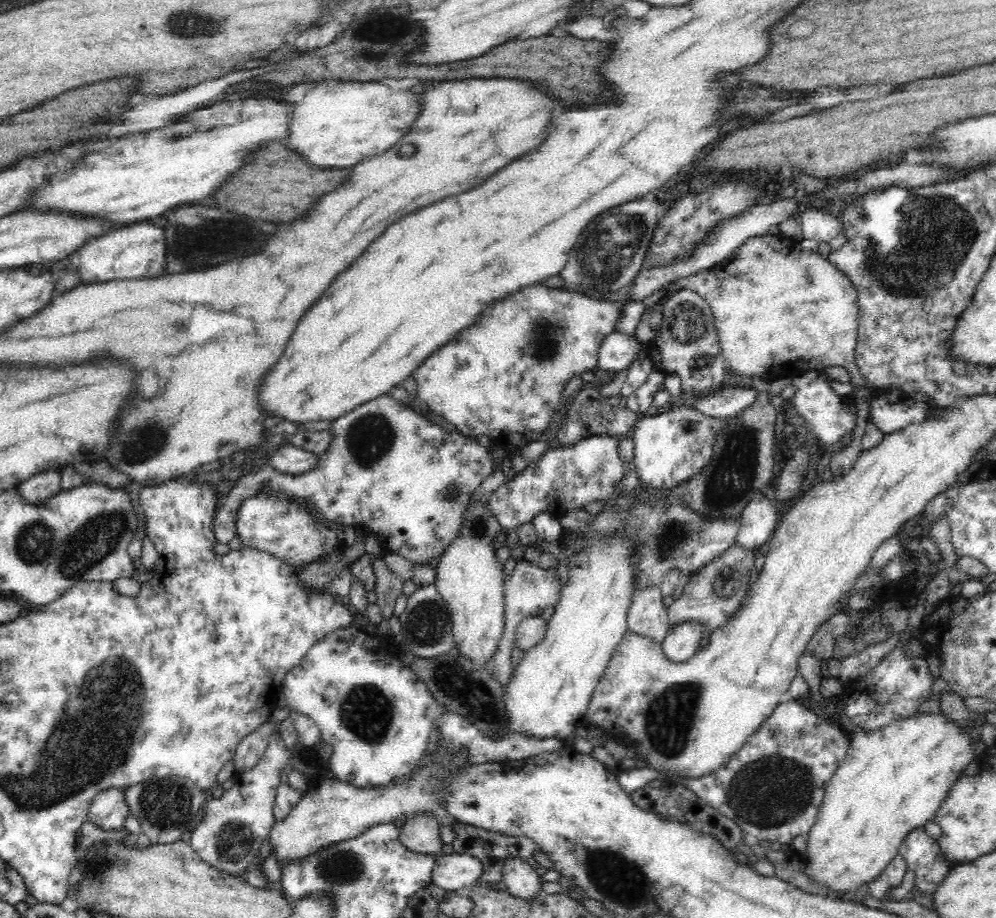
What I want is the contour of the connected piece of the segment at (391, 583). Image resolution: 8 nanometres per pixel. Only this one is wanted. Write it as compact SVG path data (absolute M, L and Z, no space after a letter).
M383 558L373 562L373 574L375 577L375 592L378 596L377 604L381 608L383 618L390 619L394 614L394 605L398 596L402 593L405 580L398 574L390 572Z

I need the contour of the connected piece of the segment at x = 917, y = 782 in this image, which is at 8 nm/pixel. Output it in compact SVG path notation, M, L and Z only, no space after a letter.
M942 714L914 715L907 719L891 722L888 726L875 731L866 732L860 729L860 727L856 728L850 736L850 746L846 756L839 764L838 770L836 770L834 776L830 779L830 784L826 788L816 822L808 830L806 850L803 853L806 877L812 879L814 883L826 887L826 891L830 893L828 897L840 900L842 895L846 893L859 893L858 890L862 886L869 886L873 880L876 880L878 875L882 874L884 869L894 860L894 857L899 854L899 846L908 836L908 833L914 829L924 828L928 821L932 821L934 812L940 808L940 804L944 802L944 798L946 798L950 788L961 778L960 770L974 759L974 755L972 755L972 740L974 740L974 737L966 730L968 730L968 727L958 727L954 721L944 718Z

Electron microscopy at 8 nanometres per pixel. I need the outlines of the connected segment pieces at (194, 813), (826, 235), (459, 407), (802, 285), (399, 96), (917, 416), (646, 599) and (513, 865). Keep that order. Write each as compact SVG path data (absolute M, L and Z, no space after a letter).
M150 776L146 779L123 790L129 814L137 818L142 832L148 836L152 845L167 845L180 841L184 832L193 831L198 824L203 806L207 802L204 791L186 777Z
M811 206L808 210L802 209L798 215L798 222L804 239L817 240L819 243L830 242L841 231L840 219L824 211L813 209Z
M539 283L530 284L530 286L524 286L522 290L513 292L510 296L506 296L506 299L495 301L491 303L483 312L478 316L478 319L472 326L467 326L458 330L444 346L434 350L428 358L413 372L413 376L416 379L418 389L418 399L422 402L426 402L429 410L442 416L446 422L455 426L456 432L461 435L466 435L472 439L476 439L477 436L489 436L494 445L503 449L516 448L519 450L532 444L532 442L540 441L541 436L546 431L550 424L550 420L556 416L556 412L560 408L560 401L563 389L574 376L580 376L580 373L595 368L596 364L596 352L598 352L598 346L602 342L603 338L606 338L608 334L614 332L614 326L618 322L618 316L620 316L620 304L611 304L610 302L594 300L590 296L576 293L574 291L568 291L566 288L551 289L547 286L542 286Z
M784 233L752 236L738 245L726 261L668 284L663 297L652 307L645 308L640 317L636 328L638 341L648 343L660 333L664 304L681 288L702 295L709 305L728 370L734 370L742 376L760 376L765 380L772 370L787 369L796 361L811 363L821 369L826 366L842 366L849 373L849 382L854 384L853 392L870 388L854 360L858 336L858 298L854 285L818 251L805 251L800 242Z
M326 79L317 85L310 85L308 94L296 104L289 118L289 137L284 143L287 148L304 157L310 165L326 168L346 169L360 164L362 160L382 156L405 134L410 132L420 114L421 96L410 90L393 90L377 81L358 82L342 79Z
M878 389L870 400L868 422L886 436L908 425L922 424L929 407L926 396L916 391L906 395L898 389Z
M660 587L636 591L626 612L626 630L649 637L661 645L671 625L662 603Z
M510 857L505 860L502 867L501 880L512 897L523 901L536 898L542 888L542 879L536 873L533 862Z

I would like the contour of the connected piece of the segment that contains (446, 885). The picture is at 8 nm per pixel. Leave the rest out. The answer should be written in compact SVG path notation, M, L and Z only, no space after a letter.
M466 854L436 855L436 864L431 872L431 884L440 888L443 893L464 892L482 874L482 863Z

